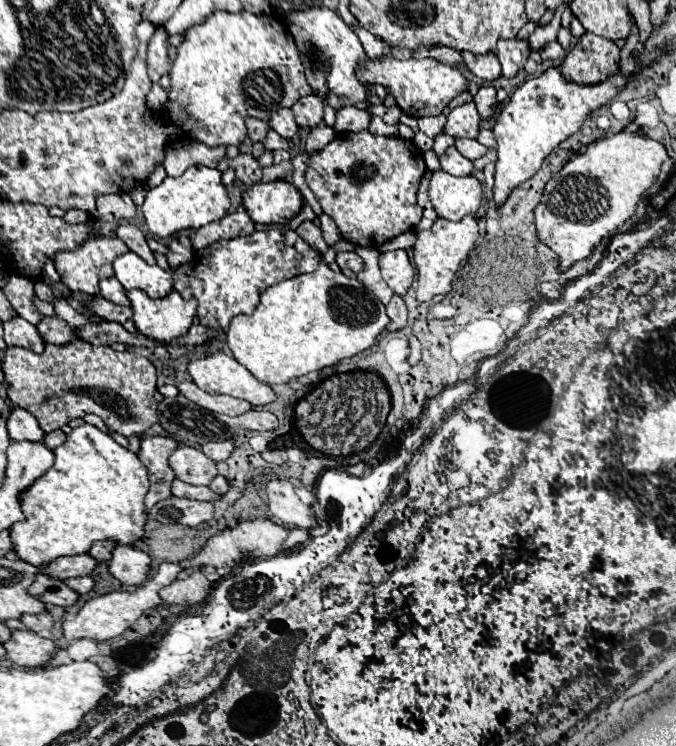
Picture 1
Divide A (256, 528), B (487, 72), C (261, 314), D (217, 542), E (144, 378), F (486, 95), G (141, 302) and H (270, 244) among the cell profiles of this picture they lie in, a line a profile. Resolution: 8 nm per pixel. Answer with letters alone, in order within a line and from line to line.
A D
B
C
E
F
G
H

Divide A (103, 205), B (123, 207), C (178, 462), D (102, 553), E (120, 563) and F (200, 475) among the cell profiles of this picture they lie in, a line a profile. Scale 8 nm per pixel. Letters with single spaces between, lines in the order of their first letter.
A B
C F
D
E

